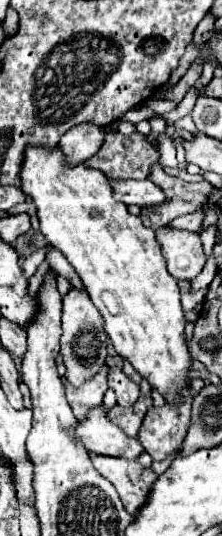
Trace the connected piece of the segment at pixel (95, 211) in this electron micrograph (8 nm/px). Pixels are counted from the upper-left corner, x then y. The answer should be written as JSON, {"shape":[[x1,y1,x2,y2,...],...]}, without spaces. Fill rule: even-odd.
{"shape":[[26,145,24,161,20,165,22,191,32,197,38,217,40,231,52,247,64,253,70,265,76,269,78,277,88,289,88,295,104,319,104,331,112,339,114,349,128,359,134,369,148,379,152,387,164,393,168,403,180,401,178,391,186,385,190,369,190,353,186,347,184,335,184,313,180,305,176,279,168,273,166,261,162,259,154,231,142,225,142,219,128,213,128,207,114,199,114,189,106,173,78,163,70,167,60,145]]}

